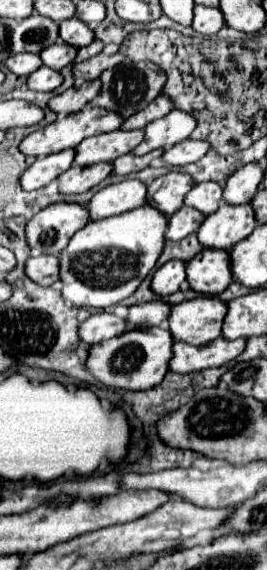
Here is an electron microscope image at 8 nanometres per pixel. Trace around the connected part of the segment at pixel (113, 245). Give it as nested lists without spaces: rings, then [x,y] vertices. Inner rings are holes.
[[[151,205],[91,221],[79,229],[59,255],[65,301],[75,307],[109,307],[129,297],[157,265],[165,245],[165,231],[167,215]]]

